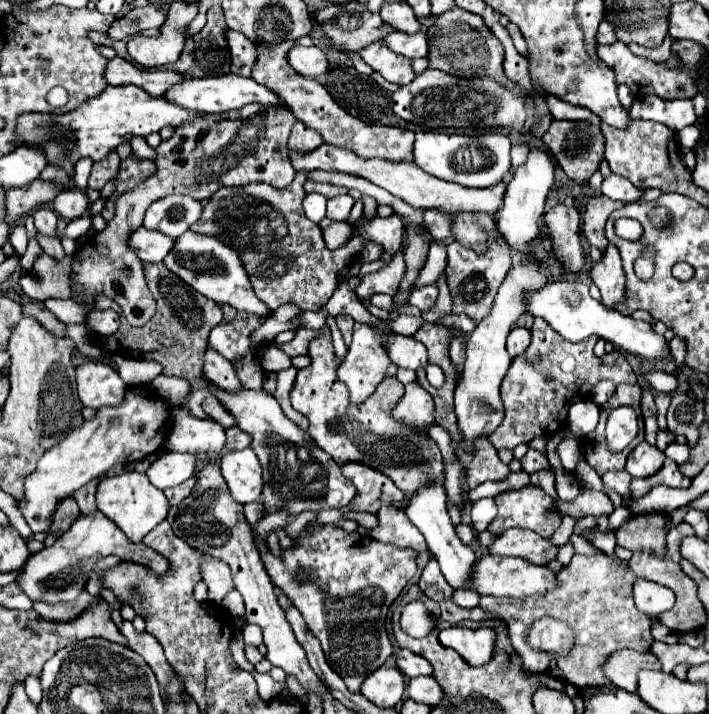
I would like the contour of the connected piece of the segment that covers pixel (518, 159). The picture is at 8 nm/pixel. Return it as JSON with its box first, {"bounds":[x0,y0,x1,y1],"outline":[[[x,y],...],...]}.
{"bounds":[511,143,529,175],"outline":[[[523,143],[523,145],[515,145],[513,147],[513,163],[511,163],[511,175],[515,173],[515,169],[519,165],[523,165],[527,161],[527,153],[529,153],[529,147]]]}

